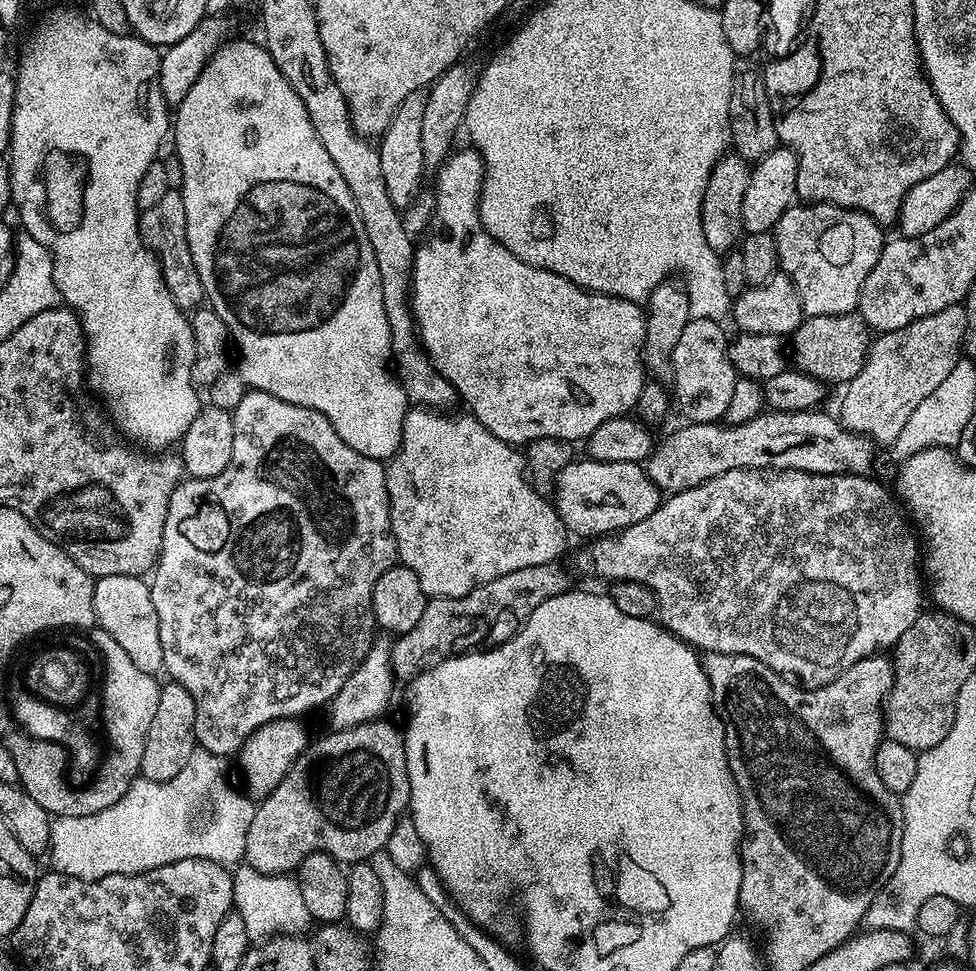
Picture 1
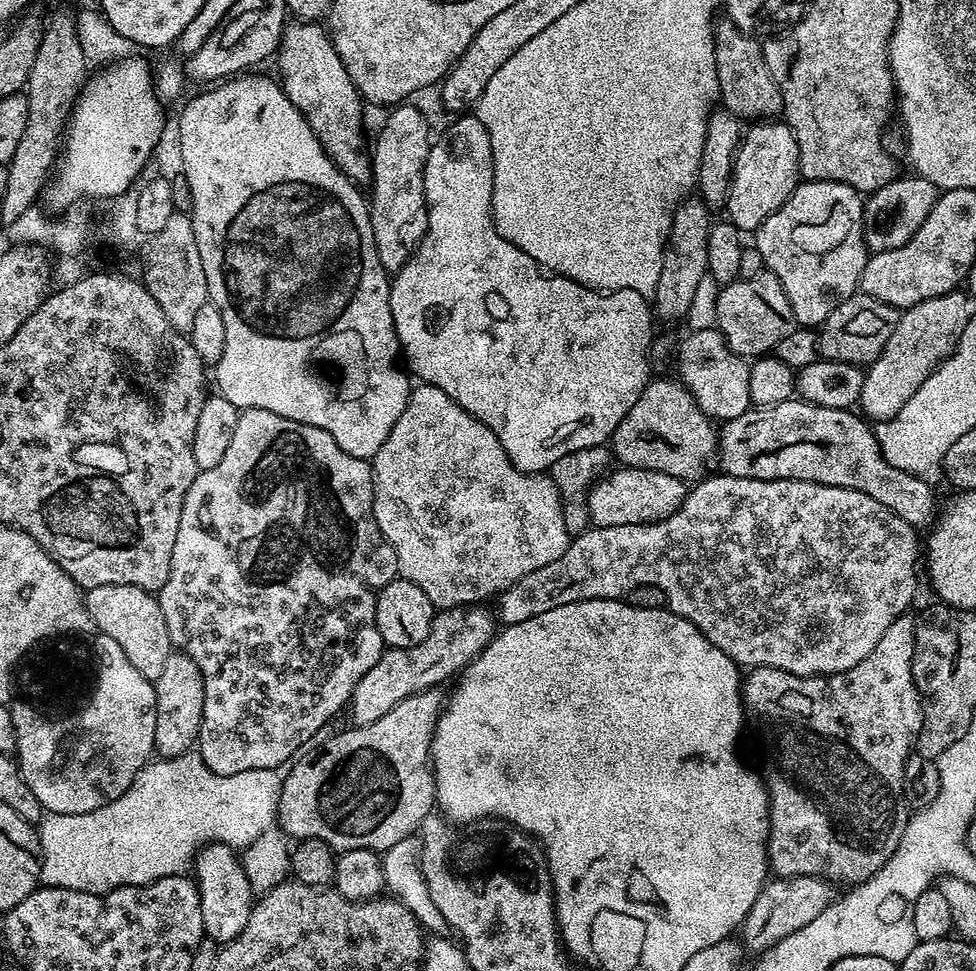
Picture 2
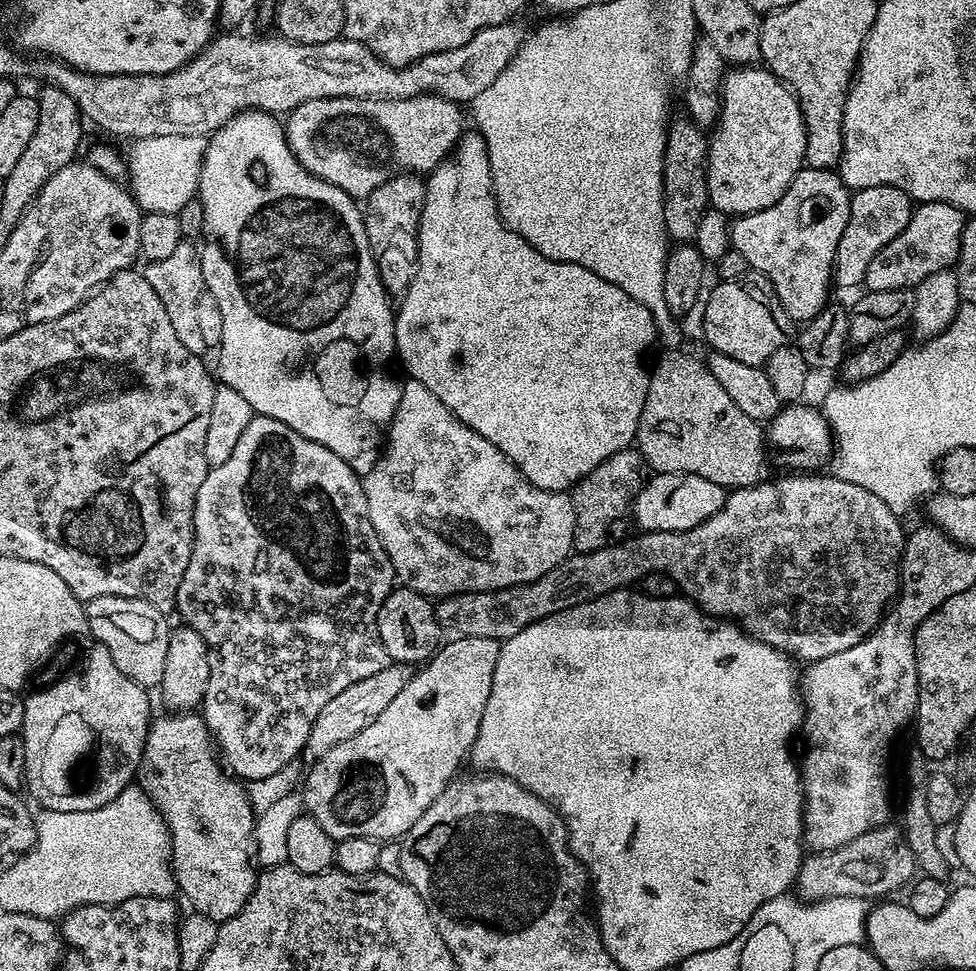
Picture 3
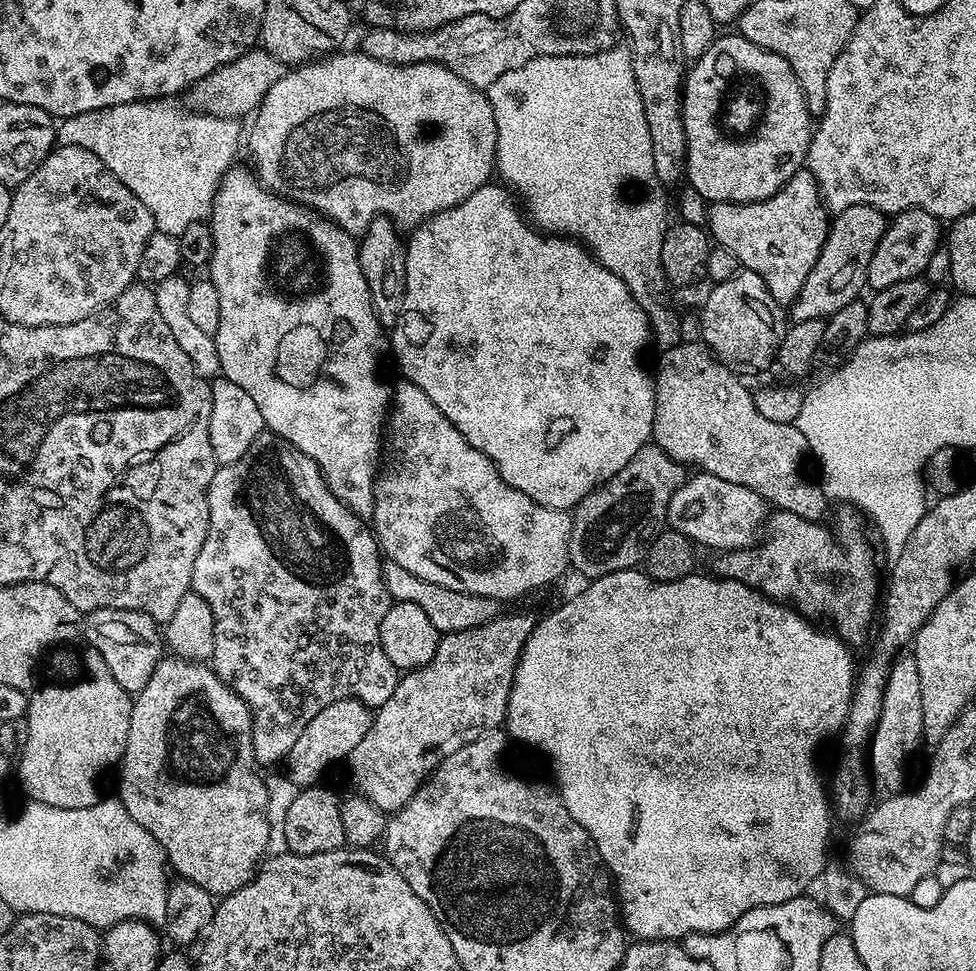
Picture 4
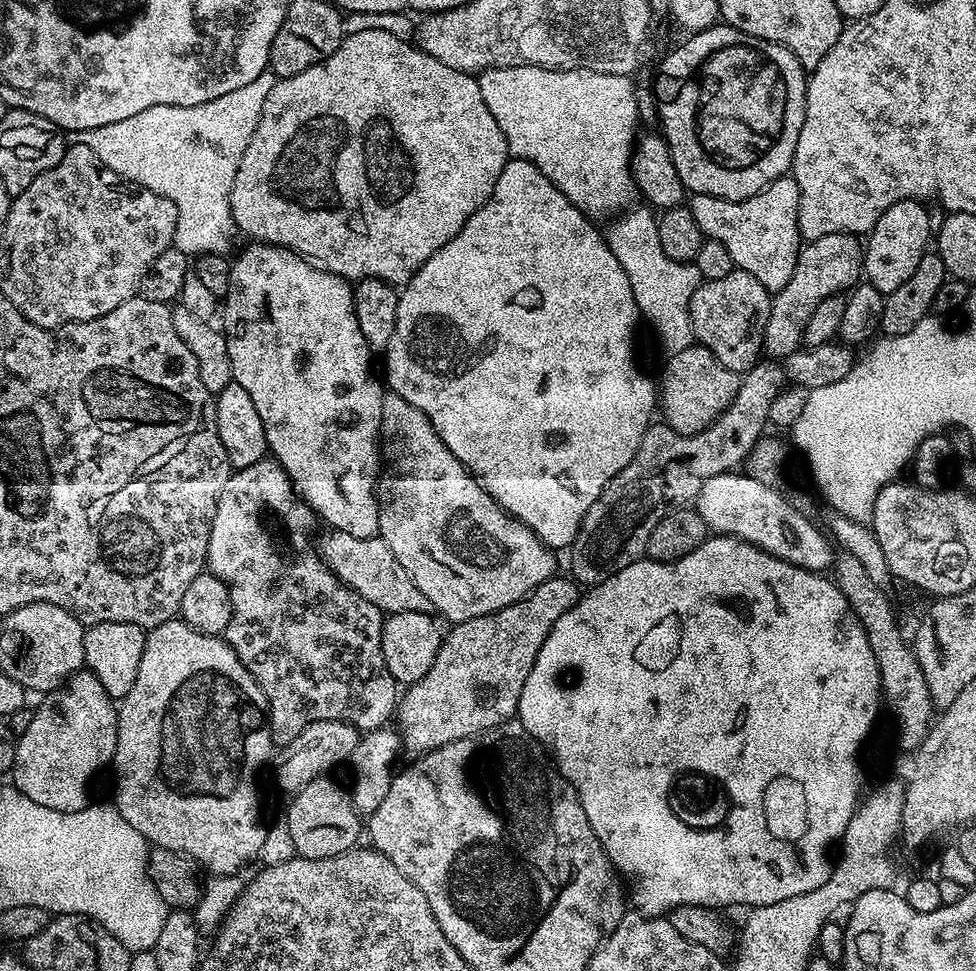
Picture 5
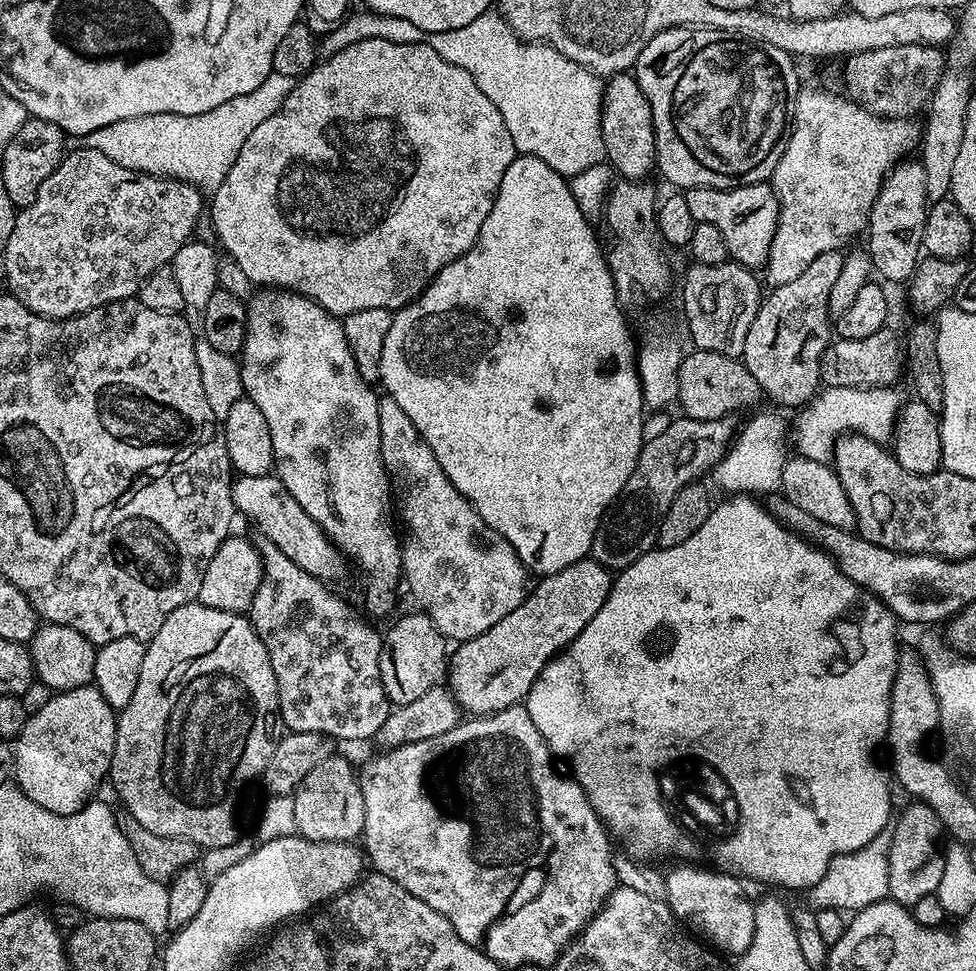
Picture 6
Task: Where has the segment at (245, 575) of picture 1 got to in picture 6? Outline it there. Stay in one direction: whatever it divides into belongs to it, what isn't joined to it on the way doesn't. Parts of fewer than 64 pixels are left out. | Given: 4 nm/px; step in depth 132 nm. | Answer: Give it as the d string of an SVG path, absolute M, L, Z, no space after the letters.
M264 540L259 545L260 561L264 564L264 580L258 586L258 594L254 594L254 602L252 607L248 609L246 615L252 621L254 630L258 634L258 638L262 638L262 642L266 646L266 650L270 654L270 666L274 666L274 678L278 682L278 698L280 699L280 715L283 727L288 732L313 732L314 734L322 734L323 736L336 740L369 740L371 741L378 734L378 730L382 726L382 722L386 722L390 711L390 701L386 690L382 686L382 678L380 677L380 645L382 643L381 633L375 632L368 624L359 624L352 617L352 612L348 609L348 604L340 596L335 596L331 592L329 585L318 579L316 576L306 574L306 570L302 570L302 566L298 566L294 562L290 562L290 558L286 558L286 554L282 554L282 550L278 550L278 546L274 546L274 542Z

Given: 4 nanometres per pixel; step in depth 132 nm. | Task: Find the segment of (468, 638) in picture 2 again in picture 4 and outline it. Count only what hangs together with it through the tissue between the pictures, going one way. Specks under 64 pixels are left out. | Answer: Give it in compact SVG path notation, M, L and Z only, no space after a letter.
M361 700L330 702L330 706L326 706L326 710L320 711L318 714L314 714L314 718L310 718L306 730L302 730L302 734L298 734L298 742L294 742L294 746L286 758L286 765L288 764L286 775L296 785L315 785L319 781L316 779L331 764L336 764L339 760L340 763L347 761L354 746L358 746L358 742L362 742L362 738L366 738L372 725L373 715L373 709L363 704Z

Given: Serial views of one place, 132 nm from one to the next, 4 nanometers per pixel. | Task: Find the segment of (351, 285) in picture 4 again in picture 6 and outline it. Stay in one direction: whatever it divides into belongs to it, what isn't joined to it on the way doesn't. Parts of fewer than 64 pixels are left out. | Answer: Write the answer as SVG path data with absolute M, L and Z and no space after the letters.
M257 292L246 304L248 333L244 339L244 351L239 353L238 359L244 395L258 406L258 410L262 410L266 426L270 426L275 475L279 476L286 490L294 494L294 502L314 518L316 525L337 549L364 571L364 580L368 583L364 604L374 615L384 616L396 600L392 591L402 580L402 540L394 523L394 497L380 449L380 396L373 385L360 379L346 342L343 323L337 317L296 292Z

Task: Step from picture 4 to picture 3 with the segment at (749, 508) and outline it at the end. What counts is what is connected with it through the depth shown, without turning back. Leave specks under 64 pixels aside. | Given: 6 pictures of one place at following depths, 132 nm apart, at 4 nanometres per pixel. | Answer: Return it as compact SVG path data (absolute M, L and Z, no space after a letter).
M657 472L645 479L644 487L630 505L630 512L636 515L640 532L685 532L718 514L725 495L726 489L710 482L710 478L698 478L698 474Z

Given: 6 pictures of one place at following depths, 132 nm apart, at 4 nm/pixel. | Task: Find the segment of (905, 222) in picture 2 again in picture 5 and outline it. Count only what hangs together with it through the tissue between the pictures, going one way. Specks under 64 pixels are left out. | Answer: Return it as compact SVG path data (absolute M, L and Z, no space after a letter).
M850 232L826 234L822 238L805 243L794 266L794 275L782 290L772 296L772 313L766 322L765 341L772 342L780 336L780 316L792 316L796 330L803 329L804 323L814 314L818 302L851 289L861 279L864 271L864 248Z

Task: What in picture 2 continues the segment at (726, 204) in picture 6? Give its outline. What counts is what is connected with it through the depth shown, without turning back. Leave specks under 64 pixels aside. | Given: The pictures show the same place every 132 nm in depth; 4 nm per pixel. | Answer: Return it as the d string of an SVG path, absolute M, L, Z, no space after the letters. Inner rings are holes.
M804 180L796 185L794 194L790 194L790 198L786 198L783 208L774 210L774 214L770 214L770 218L766 218L766 222L762 222L762 226L756 229L754 233L754 247L758 250L758 254L762 254L764 259L764 267L772 275L778 278L778 282L782 282L782 290L786 290L786 298L790 298L790 310L794 310L794 318L797 325L801 328L815 329L823 324L824 319L836 309L842 302L846 302L846 298L857 295L860 287L860 279L862 278L862 270L866 270L866 262L869 258L869 250L864 241L864 202L865 197L861 193L855 192L849 184L842 182L834 182L833 180ZM788 212L788 236L780 236L780 219Z

